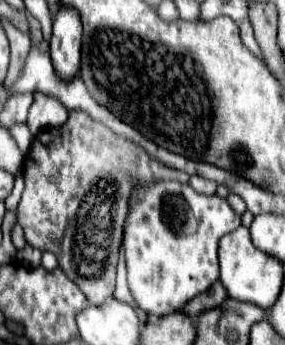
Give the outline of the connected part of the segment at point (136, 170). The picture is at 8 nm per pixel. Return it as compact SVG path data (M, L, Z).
M70 111L64 125L46 129L34 137L24 163L24 179L26 187L18 203L18 213L22 213L26 241L40 251L52 251L58 257L60 269L78 287L82 287L92 305L102 305L104 301L114 297L116 263L122 245L124 221L128 215L128 201L134 187L140 181L188 181L186 173L178 173L174 169L166 169L166 165L158 165L158 161L144 153L144 149L138 149L138 145L126 141L124 137L118 137L114 131L106 129L106 125L90 119L84 111Z

